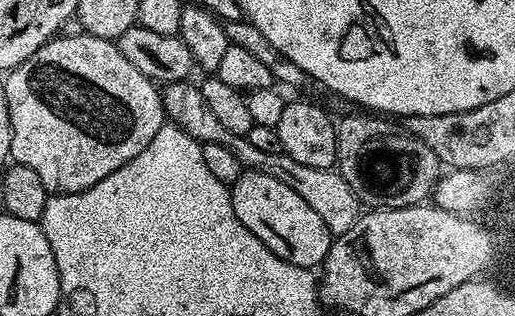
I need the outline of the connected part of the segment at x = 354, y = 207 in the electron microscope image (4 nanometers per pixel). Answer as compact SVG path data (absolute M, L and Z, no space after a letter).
M193 81L168 82L161 91L162 108L165 117L173 125L180 127L188 136L192 136L197 142L208 144L220 144L240 160L243 167L248 170L258 170L264 176L272 176L272 180L280 180L280 184L288 184L296 196L300 196L324 220L324 224L330 229L331 235L337 236L348 232L352 224L360 217L360 203L356 192L348 184L348 180L337 169L325 170L324 168L308 168L308 164L300 164L300 160L292 160L292 156L282 152L264 152L255 148L252 140L245 134L233 134L216 120L212 108L204 100L201 89L193 86Z

